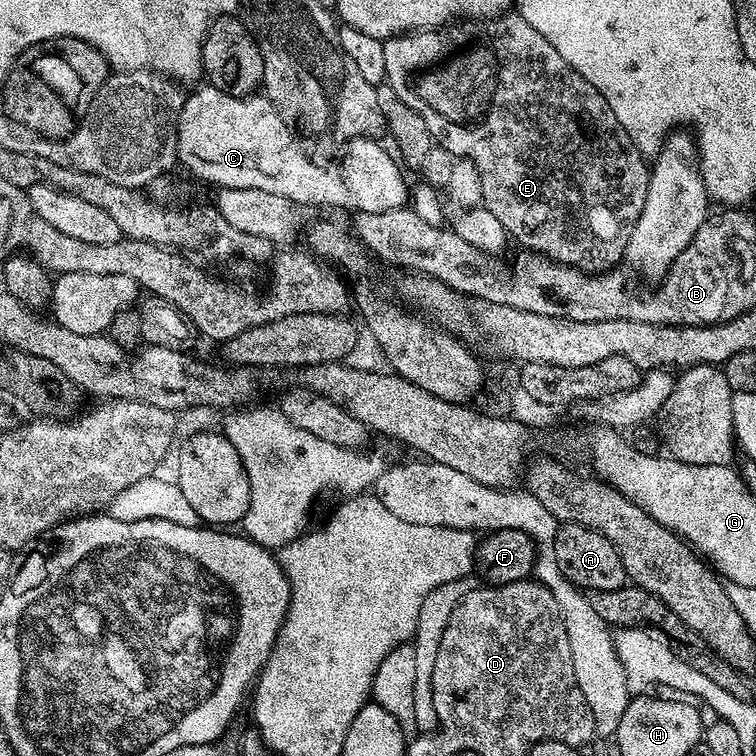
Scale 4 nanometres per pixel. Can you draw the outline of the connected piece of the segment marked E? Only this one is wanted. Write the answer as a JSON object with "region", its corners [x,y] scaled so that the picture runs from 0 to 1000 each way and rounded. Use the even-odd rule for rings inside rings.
{"region":[[[665,19],[638,26],[619,24],[575,40],[517,48],[508,54],[508,71],[511,110],[519,115],[521,124],[526,124],[526,130],[532,130],[532,135],[537,135],[537,140],[542,140],[542,146],[553,146],[553,151],[558,151],[558,161],[563,161],[573,187],[581,194],[595,201],[599,208],[618,209],[627,214],[638,235],[639,272],[646,275],[648,283],[653,283],[653,288],[659,288],[659,294],[664,294],[673,313],[679,319],[684,317],[689,329],[718,335],[739,349],[778,361],[803,360],[819,351],[815,348],[821,348],[831,311],[836,308],[836,296],[844,294],[849,283],[857,250],[858,218],[828,177],[823,161],[812,156],[812,146],[807,146],[802,130],[796,130],[791,118],[780,114],[780,108],[775,108],[770,98],[759,94],[746,81],[743,71],[738,71],[738,66],[733,66],[733,61],[728,61],[728,56],[722,56],[722,50],[717,50],[717,45],[706,40],[706,34],[701,34],[701,29],[696,29],[685,19]]]}

